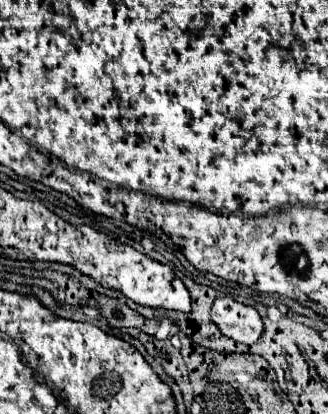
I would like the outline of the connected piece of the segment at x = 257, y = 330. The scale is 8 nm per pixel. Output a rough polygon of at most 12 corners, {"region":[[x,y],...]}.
{"region":[[231,296],[215,300],[210,318],[236,342],[262,336],[260,314]]}

